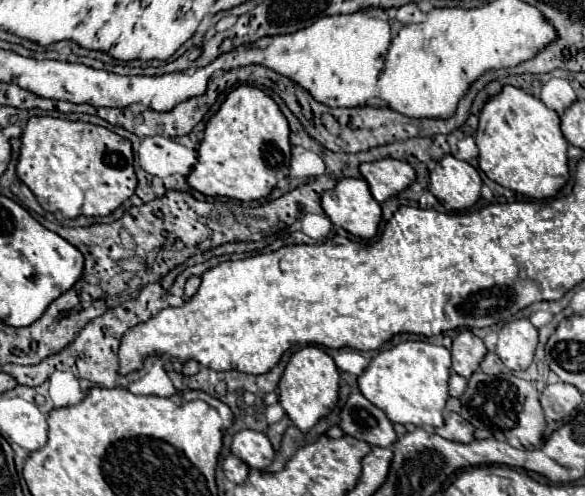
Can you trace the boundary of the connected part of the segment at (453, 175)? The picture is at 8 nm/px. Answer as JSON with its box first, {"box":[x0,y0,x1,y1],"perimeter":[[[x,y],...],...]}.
{"box":[429,155,481,211],"perimeter":[[[445,155],[431,171],[429,191],[441,201],[447,211],[471,207],[481,197],[479,171],[453,155]]]}

